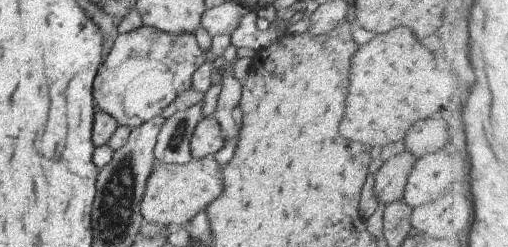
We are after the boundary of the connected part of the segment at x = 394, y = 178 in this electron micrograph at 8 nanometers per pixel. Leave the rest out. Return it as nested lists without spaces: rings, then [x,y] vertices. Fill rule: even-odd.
[[[399,152],[384,161],[375,174],[372,192],[378,203],[386,206],[395,200],[401,200],[407,176],[416,157],[411,152]]]

